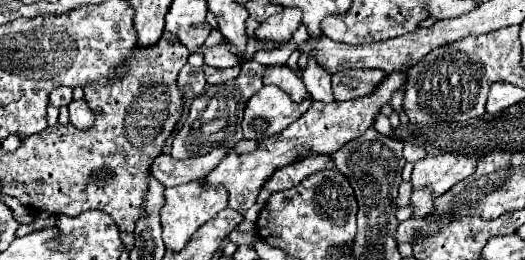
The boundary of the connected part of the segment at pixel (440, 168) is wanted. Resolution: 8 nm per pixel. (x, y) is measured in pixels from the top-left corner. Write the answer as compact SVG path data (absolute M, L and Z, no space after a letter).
M427 154L423 160L415 162L411 184L413 188L431 186L433 194L441 196L457 182L471 176L481 158L463 154Z

